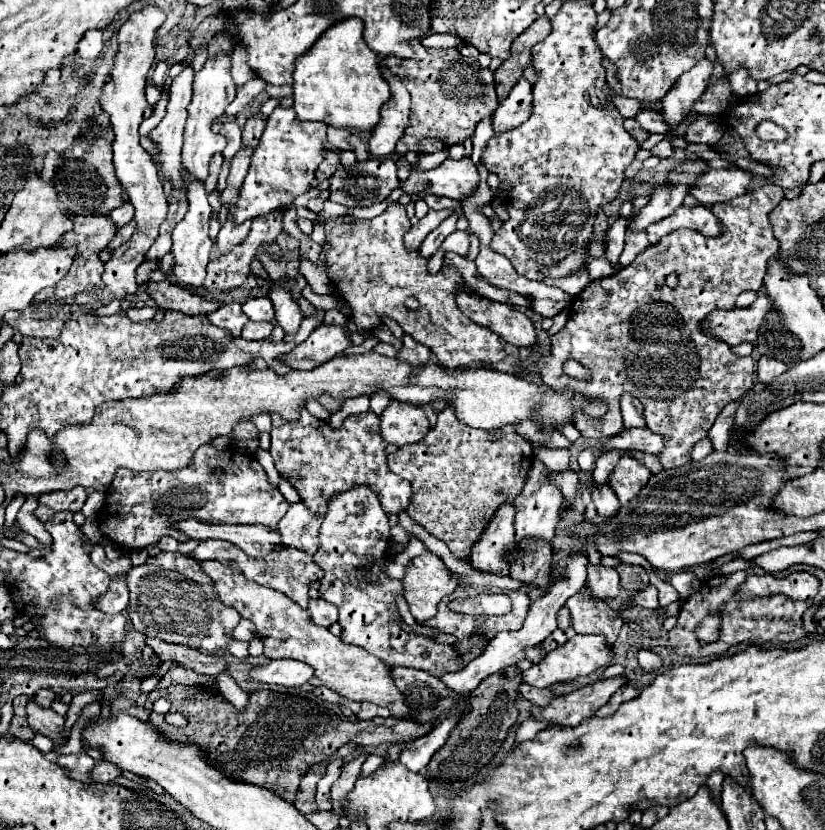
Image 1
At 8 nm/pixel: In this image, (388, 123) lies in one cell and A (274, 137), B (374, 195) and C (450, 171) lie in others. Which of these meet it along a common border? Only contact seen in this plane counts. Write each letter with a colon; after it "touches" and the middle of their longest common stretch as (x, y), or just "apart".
A: apart
B: touches (380, 157)
C: apart

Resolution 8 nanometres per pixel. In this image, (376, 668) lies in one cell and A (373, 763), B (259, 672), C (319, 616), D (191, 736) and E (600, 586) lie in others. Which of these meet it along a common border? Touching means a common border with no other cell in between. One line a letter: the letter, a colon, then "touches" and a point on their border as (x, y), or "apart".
A: apart
B: touches (297, 660)
C: touches (313, 621)
D: touches (397, 716)
E: apart

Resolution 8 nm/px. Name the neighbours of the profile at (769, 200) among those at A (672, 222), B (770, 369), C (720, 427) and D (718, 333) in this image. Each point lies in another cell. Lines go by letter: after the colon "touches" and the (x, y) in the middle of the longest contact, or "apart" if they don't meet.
A: touches (696, 230)
B: touches (754, 371)
C: touches (719, 413)
D: touches (709, 335)

